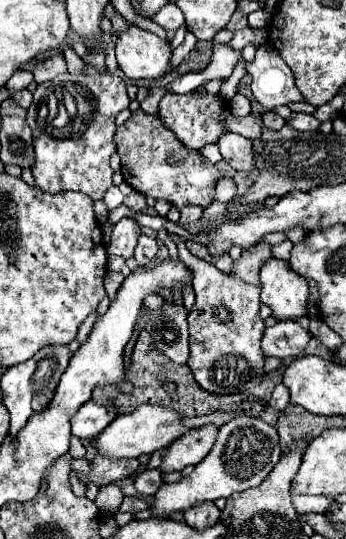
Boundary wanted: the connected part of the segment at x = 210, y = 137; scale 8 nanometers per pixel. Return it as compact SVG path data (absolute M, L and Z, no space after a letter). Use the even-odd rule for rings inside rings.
M191 92L191 94L167 94L159 102L159 118L161 122L177 134L177 138L191 150L199 150L207 144L215 144L223 134L227 134L225 118L231 114L229 104L219 96L207 92Z

